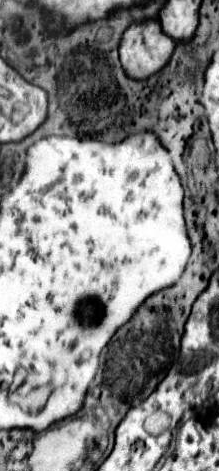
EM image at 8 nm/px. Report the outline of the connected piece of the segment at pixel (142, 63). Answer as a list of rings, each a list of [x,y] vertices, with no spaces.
[[[145,21],[133,23],[125,31],[119,57],[131,79],[149,79],[169,63],[173,49],[175,41],[161,31],[159,21]]]

